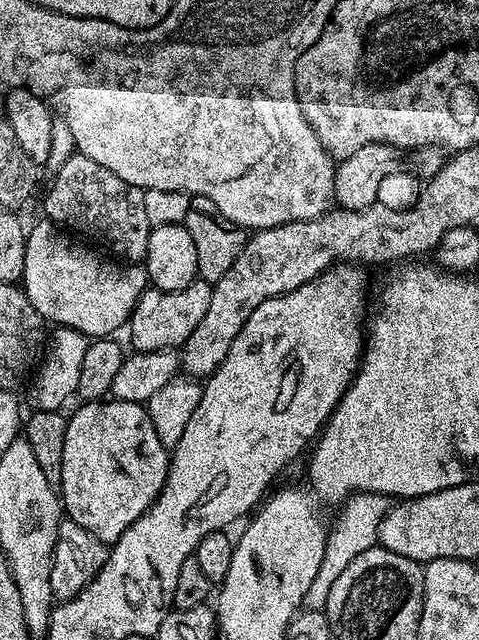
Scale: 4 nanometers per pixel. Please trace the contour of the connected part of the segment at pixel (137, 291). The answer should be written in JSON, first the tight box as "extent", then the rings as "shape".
{"extent":[21,220,148,339],"shape":[[[42,220],[32,229],[30,226],[27,233],[21,278],[23,292],[35,310],[48,322],[56,321],[56,326],[81,331],[88,339],[115,335],[122,325],[124,328],[130,322],[137,299],[148,288],[146,268],[139,263],[120,263],[76,239],[54,221]]]}

